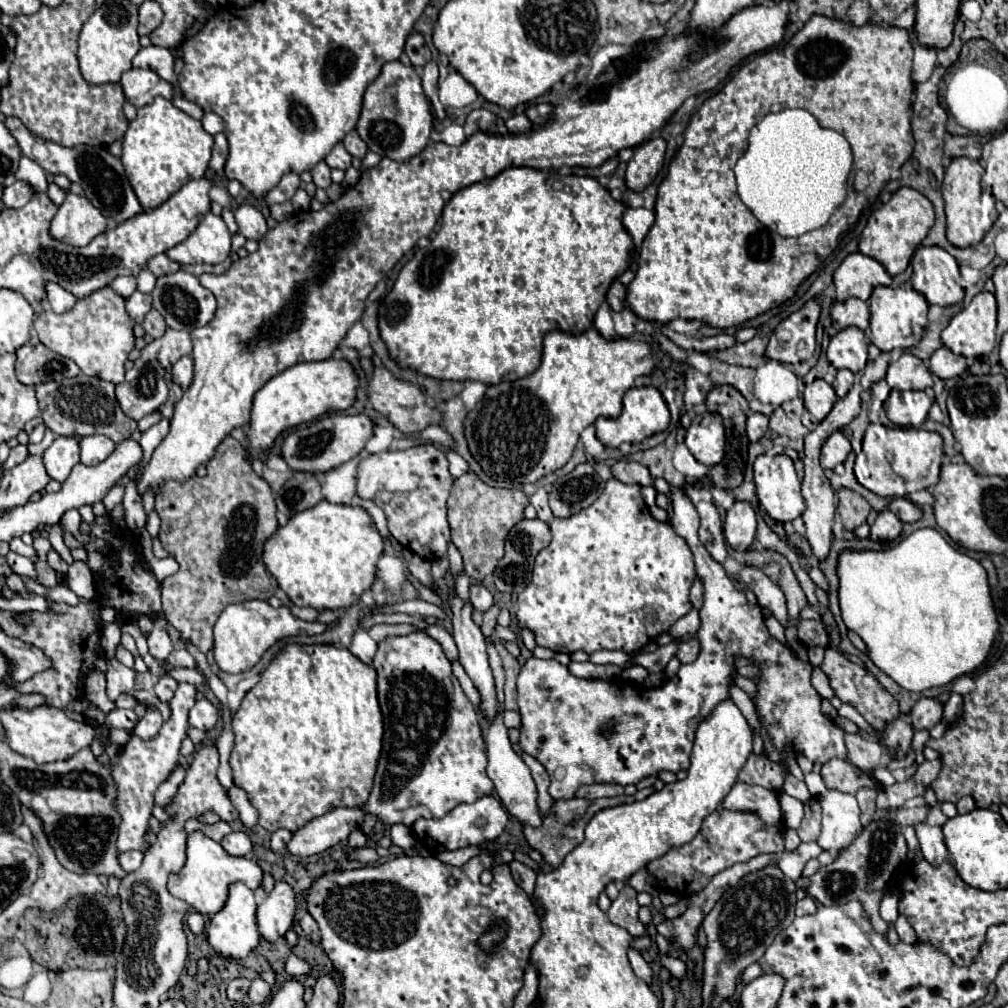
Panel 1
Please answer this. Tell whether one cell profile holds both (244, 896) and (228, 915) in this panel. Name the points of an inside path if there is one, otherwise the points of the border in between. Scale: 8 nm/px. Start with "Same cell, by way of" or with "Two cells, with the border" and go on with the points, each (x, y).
Same cell, by way of (236, 904)

